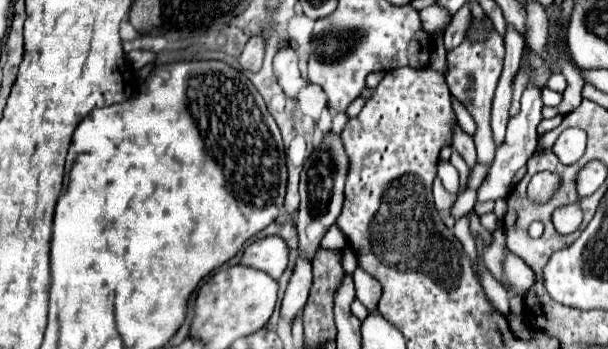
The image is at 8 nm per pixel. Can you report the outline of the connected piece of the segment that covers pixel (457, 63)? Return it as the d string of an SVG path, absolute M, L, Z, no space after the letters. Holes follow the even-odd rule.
M493 30L493 36L487 36L485 42L465 42L461 46L457 46L453 52L447 54L447 62L449 62L449 70L447 70L447 84L451 88L451 94L455 98L459 98L467 110L473 114L475 122L477 122L477 130L473 134L475 146L477 146L477 164L483 166L491 166L493 164L493 152L495 152L495 142L491 136L491 128L489 128L489 114L491 114L491 100L493 100L493 92L501 74L501 64L503 64L503 38ZM467 76L473 76L473 88L467 88Z

